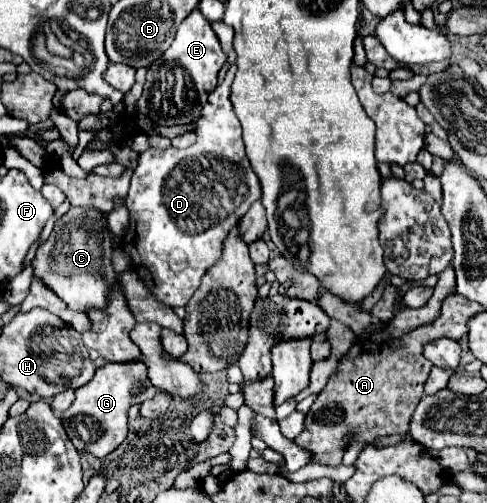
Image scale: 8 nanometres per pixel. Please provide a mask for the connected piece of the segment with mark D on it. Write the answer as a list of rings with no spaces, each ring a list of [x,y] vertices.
[[[235,65],[229,67],[225,79],[209,93],[209,99],[207,99],[205,107],[201,109],[201,113],[199,113],[199,117],[195,121],[195,125],[197,125],[197,141],[195,141],[195,145],[191,145],[187,149],[169,147],[165,151],[161,151],[161,149],[147,149],[145,153],[139,155],[139,165],[133,171],[131,187],[129,187],[127,199],[125,199],[125,205],[129,209],[129,227],[127,227],[127,233],[123,237],[123,251],[131,257],[133,269],[137,271],[137,275],[141,277],[141,281],[145,283],[145,287],[149,287],[149,291],[155,295],[155,299],[161,301],[167,307],[173,307],[173,309],[175,307],[183,307],[183,305],[189,303],[189,299],[193,297],[195,289],[199,287],[201,277],[205,275],[205,271],[221,257],[221,243],[223,243],[225,235],[229,233],[229,227],[233,227],[233,223],[237,223],[239,217],[243,217],[247,213],[247,209],[253,205],[253,201],[257,201],[261,197],[261,183],[259,183],[259,177],[255,175],[255,171],[251,169],[249,159],[245,157],[245,147],[243,147],[243,139],[241,139],[241,125],[237,123],[235,113],[233,113],[233,105],[229,101],[229,87],[233,83],[233,77],[235,77]]]

